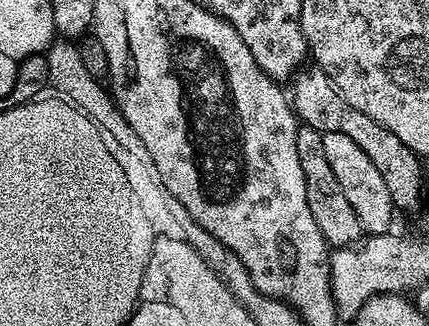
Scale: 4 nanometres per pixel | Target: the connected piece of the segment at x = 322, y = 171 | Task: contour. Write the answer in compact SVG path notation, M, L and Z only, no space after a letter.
M298 126L295 150L299 153L299 166L303 168L303 181L307 181L307 205L311 209L311 217L315 217L315 225L319 225L319 233L323 233L330 248L354 246L363 235L359 217L355 217L355 209L351 209L347 197L343 197L339 189L339 181L335 181L335 173L323 153L322 132Z

